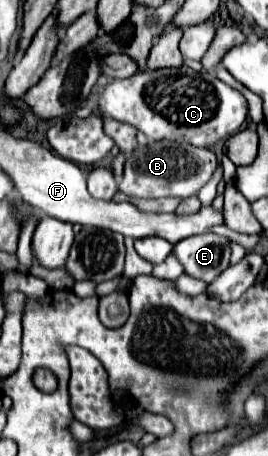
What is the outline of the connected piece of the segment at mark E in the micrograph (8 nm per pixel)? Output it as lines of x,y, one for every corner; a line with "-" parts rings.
215,233
191,235
175,245
175,255
183,263
185,273
211,283
229,267
231,241

